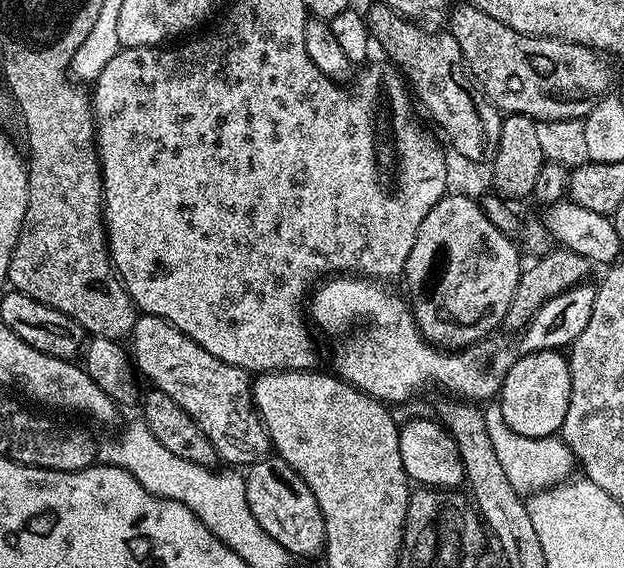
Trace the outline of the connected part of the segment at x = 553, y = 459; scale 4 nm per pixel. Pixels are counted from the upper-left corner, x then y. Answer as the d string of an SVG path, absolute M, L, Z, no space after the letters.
M490 402L485 405L484 426L488 428L488 438L492 440L492 450L496 450L496 459L500 462L508 482L512 482L512 486L519 494L543 492L546 488L552 488L555 484L563 483L573 473L570 471L575 471L576 461L574 455L570 447L563 440L557 435L541 436L537 440L536 438L528 438L527 436L516 434L516 430L512 430L508 426L508 422L504 422L501 403Z

